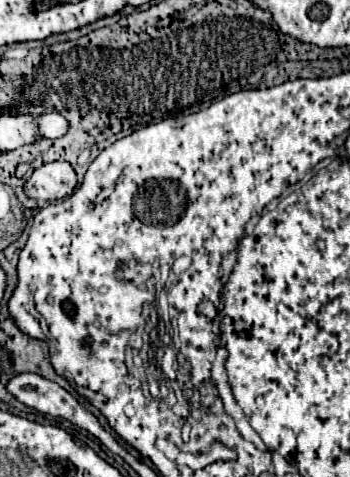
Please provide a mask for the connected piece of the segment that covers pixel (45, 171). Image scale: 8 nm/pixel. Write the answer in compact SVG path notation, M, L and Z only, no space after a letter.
M65 160L47 162L35 168L32 176L26 181L24 190L34 200L63 200L77 186L77 174L73 166Z

